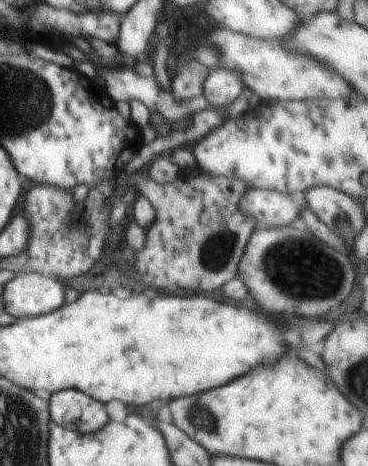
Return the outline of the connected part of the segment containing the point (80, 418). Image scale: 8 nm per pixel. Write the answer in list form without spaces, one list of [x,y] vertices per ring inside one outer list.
[[[78,390],[56,392],[48,403],[50,420],[79,434],[95,434],[109,422],[105,404]]]

